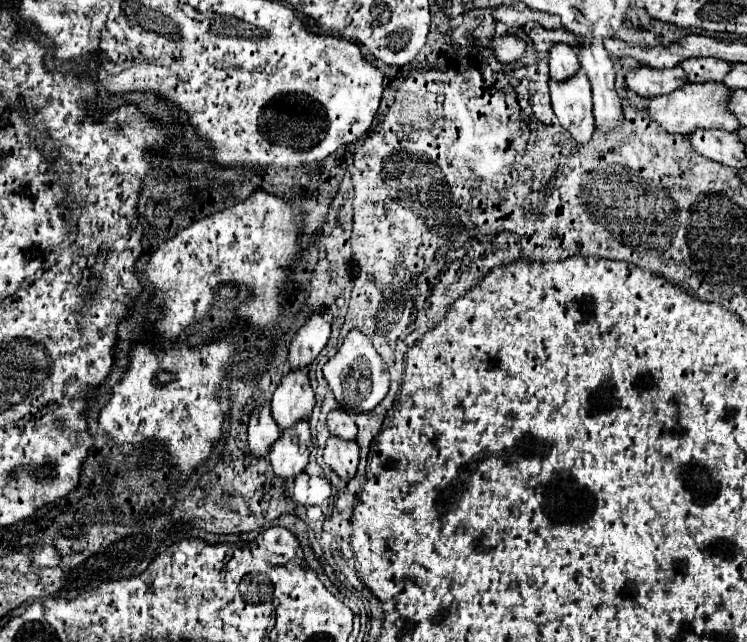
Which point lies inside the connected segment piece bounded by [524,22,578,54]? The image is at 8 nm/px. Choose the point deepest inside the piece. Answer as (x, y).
(542, 39)

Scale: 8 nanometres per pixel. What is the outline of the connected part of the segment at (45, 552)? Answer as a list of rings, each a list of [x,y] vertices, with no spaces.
[[[42,546],[42,548],[34,548],[32,552],[32,562],[36,566],[56,566],[60,562],[60,554],[54,546]]]

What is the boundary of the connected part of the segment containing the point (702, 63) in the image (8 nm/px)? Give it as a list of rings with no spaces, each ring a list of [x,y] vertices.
[[[692,58],[680,62],[680,68],[686,72],[688,82],[722,82],[728,72],[728,62],[720,58]]]

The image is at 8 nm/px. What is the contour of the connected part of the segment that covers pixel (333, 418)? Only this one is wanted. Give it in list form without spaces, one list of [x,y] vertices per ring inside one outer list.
[[[340,410],[330,412],[328,420],[326,420],[326,428],[330,430],[332,436],[336,436],[340,440],[354,440],[356,438],[356,424],[346,412],[340,412]]]

